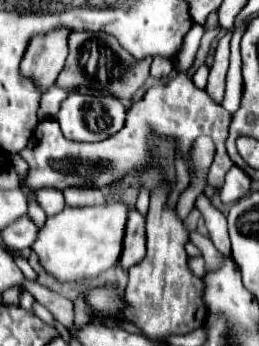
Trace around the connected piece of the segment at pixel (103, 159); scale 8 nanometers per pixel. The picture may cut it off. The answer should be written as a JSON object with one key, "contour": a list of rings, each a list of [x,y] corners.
{"contour":[[[180,70],[174,80],[162,86],[150,88],[140,102],[134,102],[134,106],[128,110],[124,128],[118,134],[102,142],[94,142],[94,144],[72,142],[64,138],[56,118],[42,120],[36,126],[28,146],[20,152],[20,156],[28,164],[28,174],[24,178],[24,184],[34,190],[38,188],[64,190],[66,186],[90,186],[90,188],[106,186],[114,180],[120,180],[130,170],[148,166],[150,162],[148,134],[150,130],[156,130],[162,136],[168,136],[168,134],[174,136],[178,140],[180,154],[184,158],[188,158],[190,146],[198,136],[210,136],[214,140],[216,154],[214,154],[214,162],[208,172],[208,184],[212,184],[214,188],[222,188],[224,174],[232,166],[232,160],[228,158],[226,148],[224,148],[230,120],[232,116],[220,104],[214,104],[204,90],[196,88],[194,82],[186,76],[186,70]]]}

